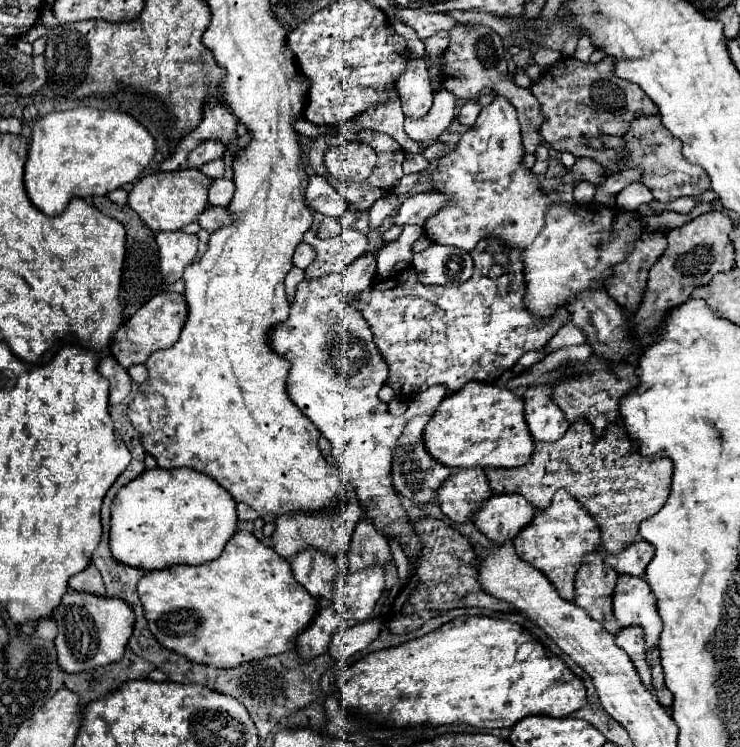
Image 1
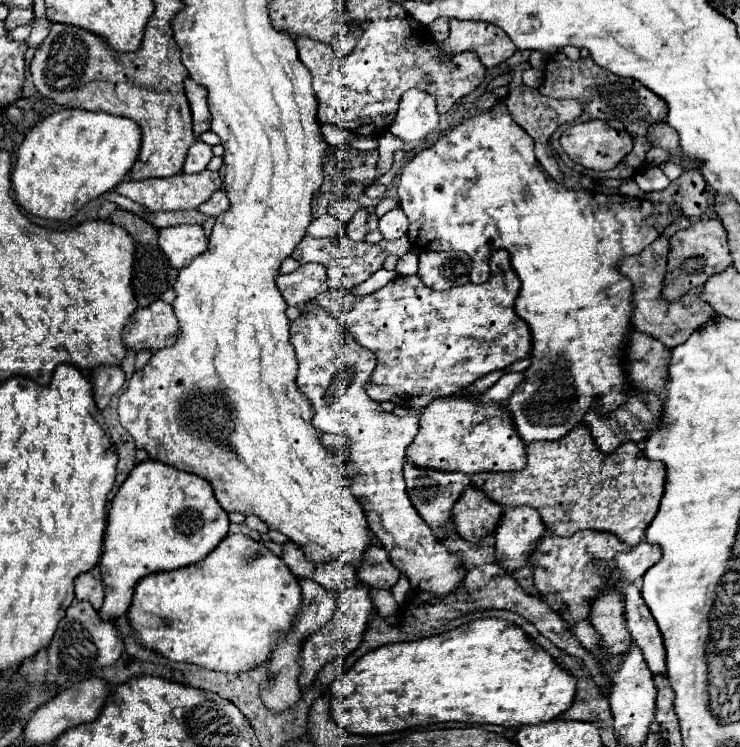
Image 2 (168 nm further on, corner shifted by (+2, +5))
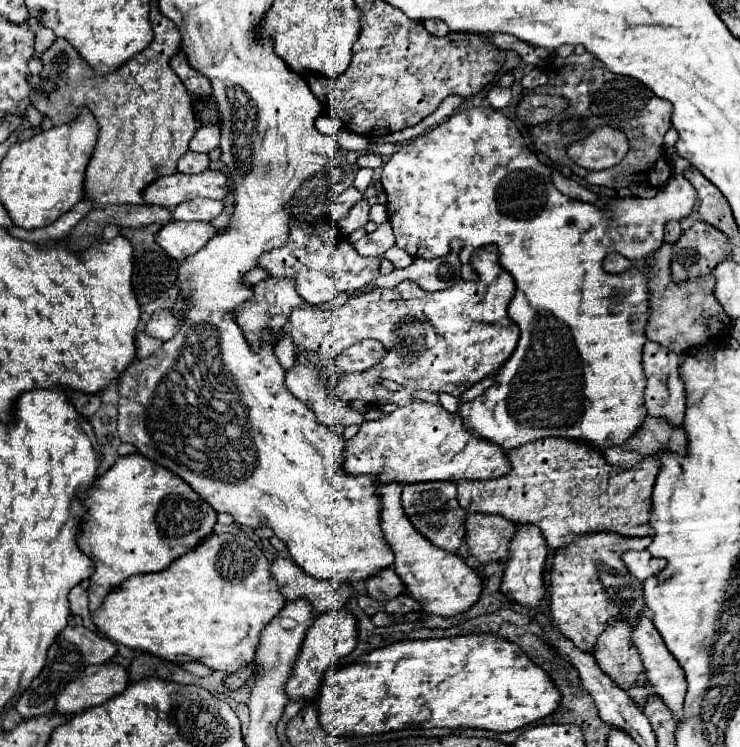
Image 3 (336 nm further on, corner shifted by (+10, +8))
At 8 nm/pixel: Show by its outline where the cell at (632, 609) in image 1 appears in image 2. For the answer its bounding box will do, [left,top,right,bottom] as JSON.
[624,584,666,674]

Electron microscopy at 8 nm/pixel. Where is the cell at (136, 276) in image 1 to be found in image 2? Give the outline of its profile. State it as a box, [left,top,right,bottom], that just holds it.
[110,208,178,308]

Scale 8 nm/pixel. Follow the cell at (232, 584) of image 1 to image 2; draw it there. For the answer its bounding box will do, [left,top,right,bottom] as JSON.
[126,534,302,672]

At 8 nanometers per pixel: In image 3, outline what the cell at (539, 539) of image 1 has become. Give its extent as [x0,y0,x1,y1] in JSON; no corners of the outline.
[548,533,650,651]

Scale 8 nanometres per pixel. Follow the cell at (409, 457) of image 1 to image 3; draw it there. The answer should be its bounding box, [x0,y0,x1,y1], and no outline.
[402,481,466,553]

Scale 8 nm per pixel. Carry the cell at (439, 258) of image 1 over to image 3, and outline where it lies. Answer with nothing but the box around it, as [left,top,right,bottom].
[366,251,460,291]

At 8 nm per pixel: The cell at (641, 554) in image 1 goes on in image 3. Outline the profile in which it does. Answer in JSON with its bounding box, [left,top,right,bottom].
[622,551,666,581]

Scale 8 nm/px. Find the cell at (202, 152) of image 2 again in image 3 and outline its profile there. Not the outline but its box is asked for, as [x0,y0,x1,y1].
[178,151,208,173]

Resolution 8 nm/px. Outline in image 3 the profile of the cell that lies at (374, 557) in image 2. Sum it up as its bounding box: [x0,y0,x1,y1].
[364,567,404,601]

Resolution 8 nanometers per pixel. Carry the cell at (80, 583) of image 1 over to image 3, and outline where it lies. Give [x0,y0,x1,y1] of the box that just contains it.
[68,585,96,629]

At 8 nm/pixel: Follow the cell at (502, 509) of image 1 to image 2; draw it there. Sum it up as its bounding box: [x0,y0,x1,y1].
[496,508,546,572]

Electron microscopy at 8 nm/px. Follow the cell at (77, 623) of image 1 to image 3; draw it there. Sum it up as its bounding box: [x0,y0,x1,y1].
[16,617,116,719]

